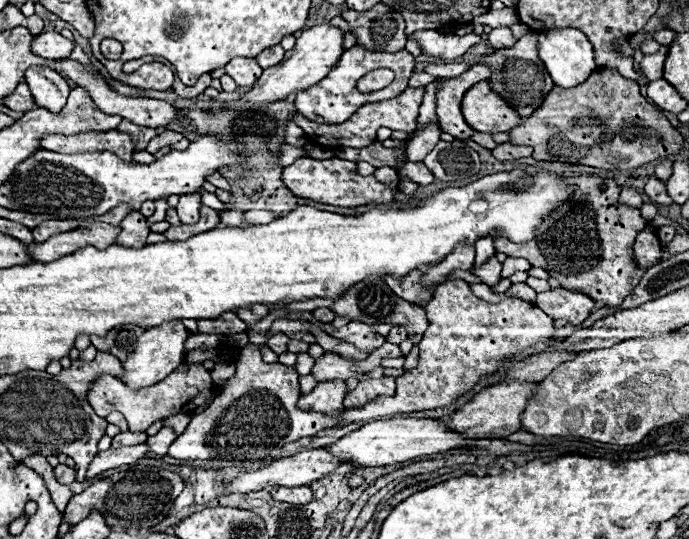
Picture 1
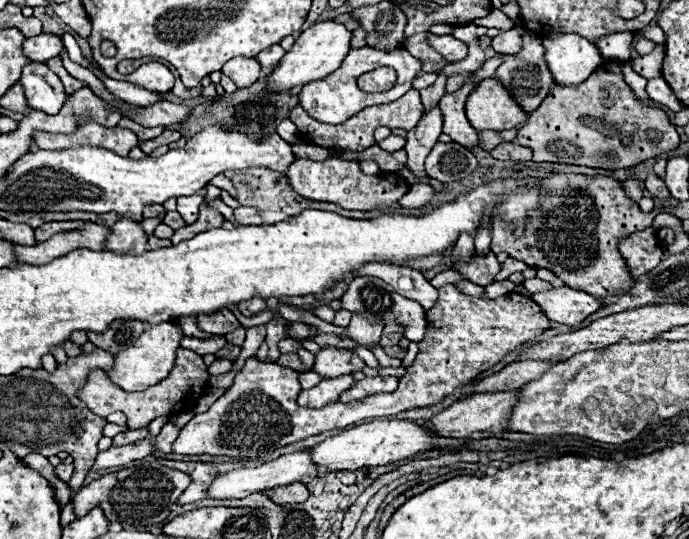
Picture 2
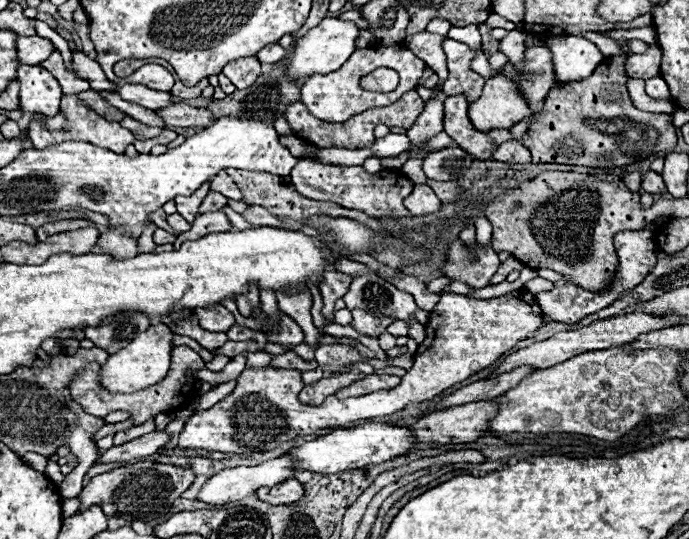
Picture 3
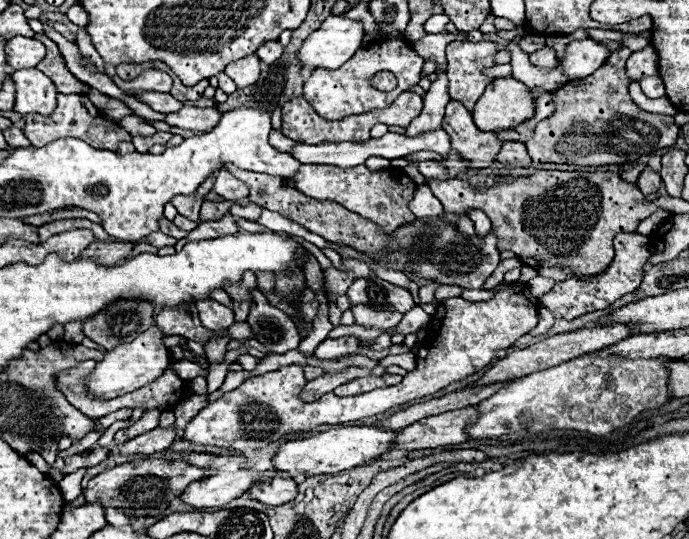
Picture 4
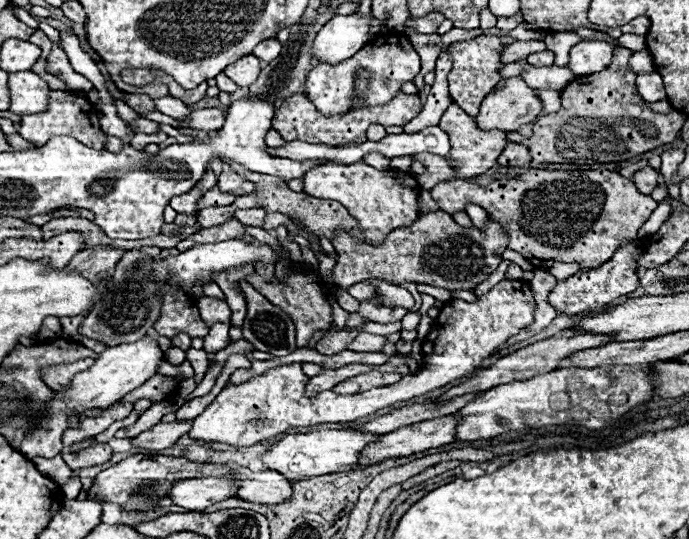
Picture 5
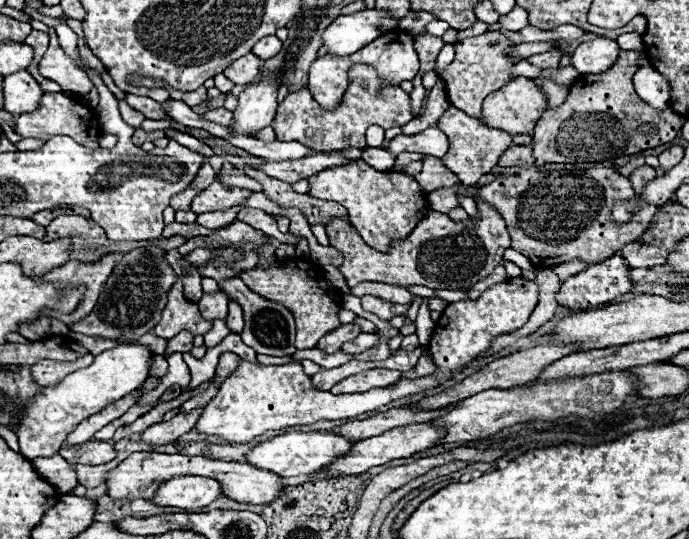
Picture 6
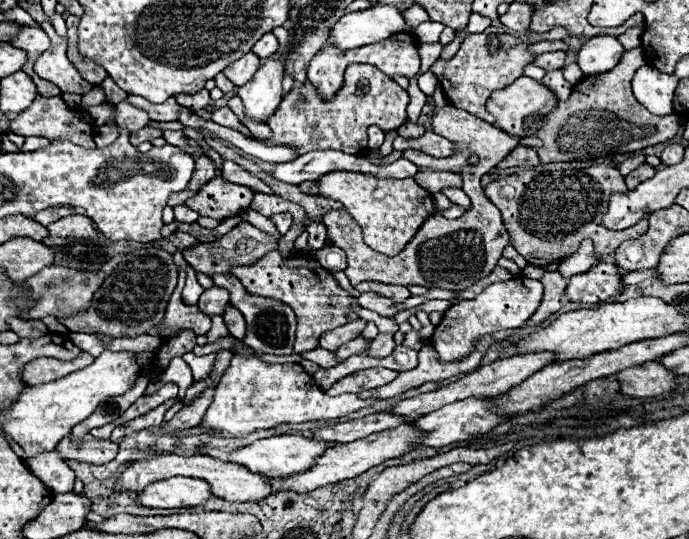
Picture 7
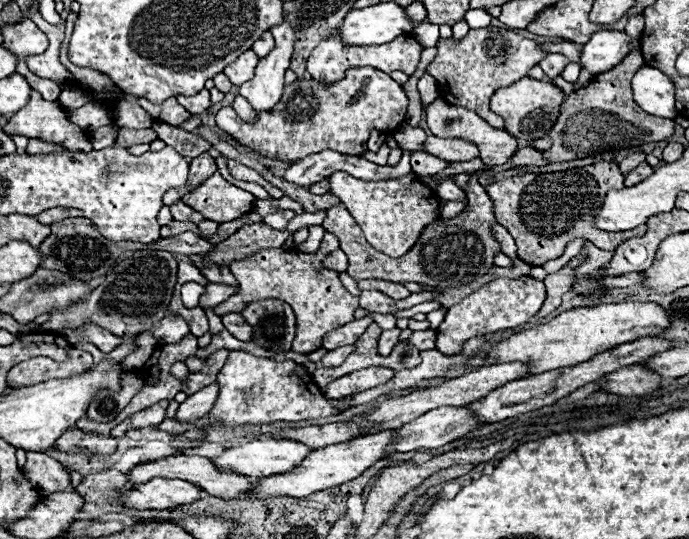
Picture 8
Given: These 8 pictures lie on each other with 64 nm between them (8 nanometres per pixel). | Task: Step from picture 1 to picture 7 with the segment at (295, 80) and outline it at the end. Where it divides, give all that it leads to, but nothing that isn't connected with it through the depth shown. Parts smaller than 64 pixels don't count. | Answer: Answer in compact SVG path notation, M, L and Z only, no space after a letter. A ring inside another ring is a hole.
M376 4L366 10L344 14L330 30L328 42L340 50L352 50L388 40L390 36L404 30L406 22L394 4Z

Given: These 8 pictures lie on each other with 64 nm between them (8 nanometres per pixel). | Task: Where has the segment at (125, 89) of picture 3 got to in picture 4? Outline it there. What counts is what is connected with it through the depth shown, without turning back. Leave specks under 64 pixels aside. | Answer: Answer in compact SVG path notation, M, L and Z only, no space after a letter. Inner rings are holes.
M126 92L126 94L144 100L152 110L162 112L162 114L166 114L166 112L178 112L178 108L182 108L180 100L176 100L176 98L170 96L170 94L160 94L160 92L140 92L140 94Z

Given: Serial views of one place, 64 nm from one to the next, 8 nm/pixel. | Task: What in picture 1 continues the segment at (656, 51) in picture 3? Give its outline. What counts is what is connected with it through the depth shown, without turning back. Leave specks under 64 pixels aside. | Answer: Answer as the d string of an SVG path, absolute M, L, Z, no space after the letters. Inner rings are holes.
M660 46L660 50L658 50L656 54L648 54L648 56L642 58L642 62L640 62L640 70L644 72L644 76L646 76L648 80L662 78L662 68L664 68L666 52L668 52L668 48Z

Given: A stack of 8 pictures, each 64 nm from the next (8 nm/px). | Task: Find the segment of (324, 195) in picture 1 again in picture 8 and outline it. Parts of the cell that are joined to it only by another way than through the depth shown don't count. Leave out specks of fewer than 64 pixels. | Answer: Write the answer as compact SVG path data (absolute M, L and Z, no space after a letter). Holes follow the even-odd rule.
M334 172L330 176L330 192L346 204L348 212L356 218L364 230L366 240L380 252L398 258L404 256L412 244L420 238L426 226L440 218L440 196L434 188L426 186L416 174L402 178L390 178L380 182L364 182L346 172Z

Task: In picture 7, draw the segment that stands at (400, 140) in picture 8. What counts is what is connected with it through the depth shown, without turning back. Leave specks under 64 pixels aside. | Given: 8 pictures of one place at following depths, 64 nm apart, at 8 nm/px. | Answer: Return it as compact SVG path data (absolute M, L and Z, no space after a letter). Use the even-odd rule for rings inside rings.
M406 122L406 124L402 124L402 128L398 128L398 136L402 136L402 138L416 138L416 136L422 136L422 132L426 132L424 126L412 124L412 122Z

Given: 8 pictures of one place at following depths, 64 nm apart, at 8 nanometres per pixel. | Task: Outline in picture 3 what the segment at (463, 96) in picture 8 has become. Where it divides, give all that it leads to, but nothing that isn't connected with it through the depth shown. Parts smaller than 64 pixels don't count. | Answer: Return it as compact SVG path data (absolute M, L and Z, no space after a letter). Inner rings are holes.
M446 38L444 52L448 56L448 78L442 86L444 94L448 96L464 94L468 104L474 102L482 94L482 86L486 82L486 78L476 74L470 66L474 58L474 50L462 42Z

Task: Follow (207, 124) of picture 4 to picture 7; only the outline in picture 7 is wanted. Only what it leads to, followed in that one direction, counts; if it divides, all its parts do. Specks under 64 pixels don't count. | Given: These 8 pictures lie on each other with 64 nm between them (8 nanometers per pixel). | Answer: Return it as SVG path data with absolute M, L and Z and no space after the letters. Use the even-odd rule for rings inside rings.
M224 106L224 108L220 108L220 110L216 110L214 114L212 114L212 122L216 122L216 124L222 124L222 126L226 126L226 128L234 128L234 130L238 130L238 132L242 132L244 136L250 136L250 138L254 138L254 140L260 140L260 138L256 138L238 118L236 118L236 114L228 108L228 106Z

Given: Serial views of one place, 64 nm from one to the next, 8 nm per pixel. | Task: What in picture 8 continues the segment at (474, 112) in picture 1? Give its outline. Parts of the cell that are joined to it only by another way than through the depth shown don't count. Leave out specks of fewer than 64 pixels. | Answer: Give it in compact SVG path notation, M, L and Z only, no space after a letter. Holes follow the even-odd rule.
M524 76L518 82L496 90L490 100L490 108L506 120L506 132L530 144L538 138L548 136L548 130L552 128L552 124L556 124L560 116L562 102L564 102L564 94L558 86L554 86L552 82L542 82L542 80Z

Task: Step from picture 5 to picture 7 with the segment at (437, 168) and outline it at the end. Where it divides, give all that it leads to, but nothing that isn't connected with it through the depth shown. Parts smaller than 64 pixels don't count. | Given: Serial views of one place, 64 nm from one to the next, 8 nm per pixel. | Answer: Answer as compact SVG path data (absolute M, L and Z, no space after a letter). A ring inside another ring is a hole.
M418 172L414 180L431 194L440 192L446 186L452 186L452 188L462 186L462 176L454 172Z

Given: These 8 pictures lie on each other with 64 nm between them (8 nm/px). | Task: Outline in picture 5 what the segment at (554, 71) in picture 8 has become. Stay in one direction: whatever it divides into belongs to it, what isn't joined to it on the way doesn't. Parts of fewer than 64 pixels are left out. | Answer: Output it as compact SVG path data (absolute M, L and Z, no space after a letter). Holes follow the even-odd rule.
M544 50L544 52L532 54L532 56L528 56L528 62L530 62L532 66L552 66L552 64L554 64L554 52Z

